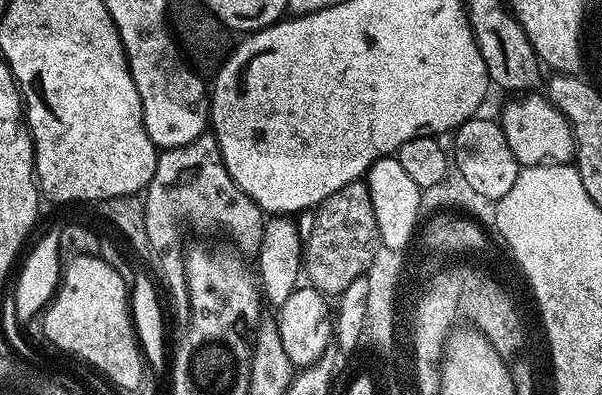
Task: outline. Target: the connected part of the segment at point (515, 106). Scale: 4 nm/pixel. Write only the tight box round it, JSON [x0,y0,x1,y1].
[500,93,575,165]

